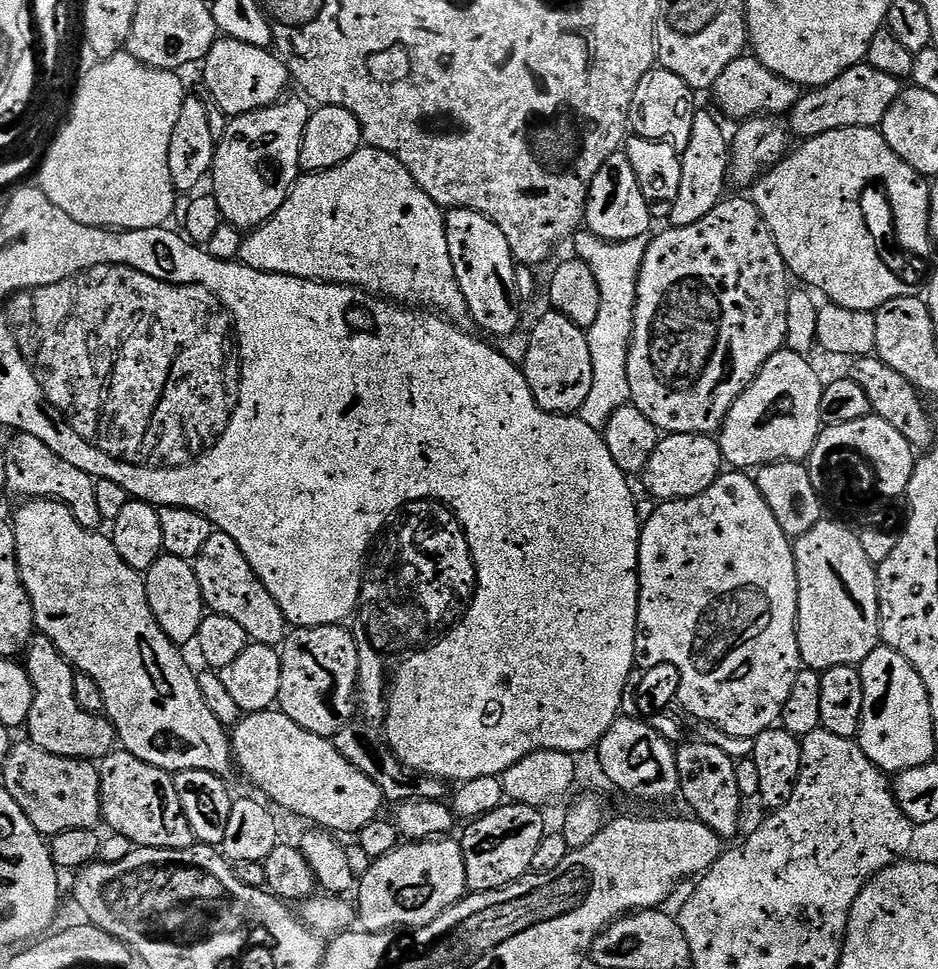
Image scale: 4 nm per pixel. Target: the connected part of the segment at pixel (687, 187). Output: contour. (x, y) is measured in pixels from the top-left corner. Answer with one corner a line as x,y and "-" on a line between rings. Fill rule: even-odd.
704,110
697,111
694,118
694,130
690,133
690,146
682,153
682,182
678,189
678,199
672,207
671,227
694,226
701,218
706,218
714,206
725,199
724,188
729,187
728,158
730,155
730,136
720,129
720,124

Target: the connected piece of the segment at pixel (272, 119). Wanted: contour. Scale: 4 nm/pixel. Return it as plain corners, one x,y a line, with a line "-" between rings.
281,98
265,108
256,108
253,112
231,117
227,121
225,133
217,143
216,156
212,159
210,192
218,202
221,217
237,230
255,230
267,222
280,209
282,202
286,202
290,190
301,175
300,147
310,115
310,104
304,98
288,99

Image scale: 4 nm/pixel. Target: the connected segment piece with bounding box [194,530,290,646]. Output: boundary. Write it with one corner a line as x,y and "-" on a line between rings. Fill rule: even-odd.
214,530
206,546
202,546
202,554
194,561
198,586
202,590
202,598
209,613
234,618
242,630
246,630
249,641
258,644
283,645
285,636
290,631
288,619
282,614
278,602
262,586
258,574
246,562
246,558
238,550
238,542
230,538
230,534

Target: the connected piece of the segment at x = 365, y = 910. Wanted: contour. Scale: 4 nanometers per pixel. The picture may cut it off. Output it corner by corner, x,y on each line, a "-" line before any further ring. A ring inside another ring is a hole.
452,838
397,845
394,851
368,867
356,890
357,921
366,932
412,930
428,925
468,892
464,852
459,841

